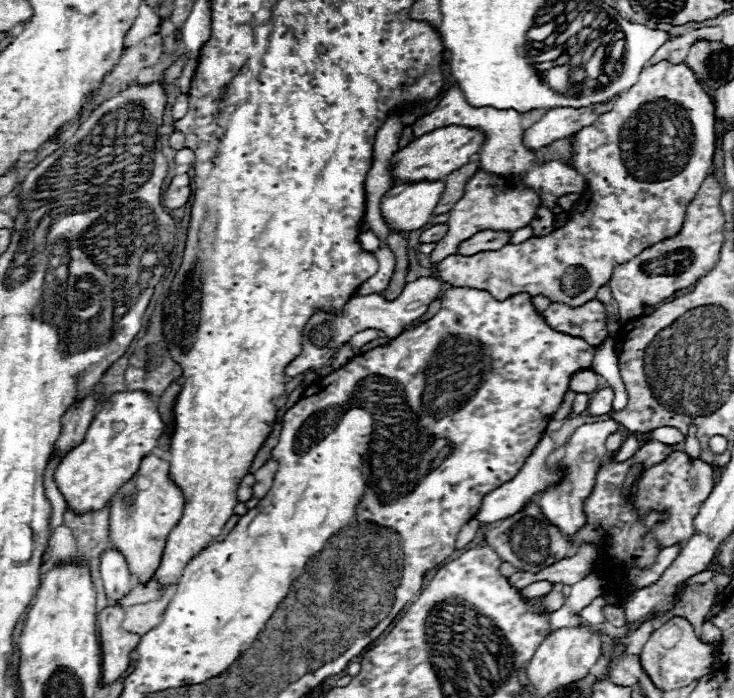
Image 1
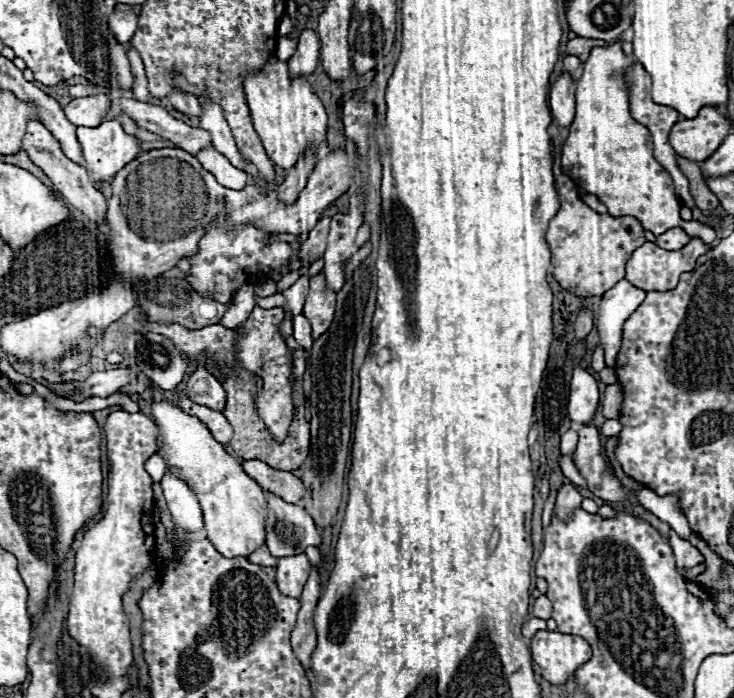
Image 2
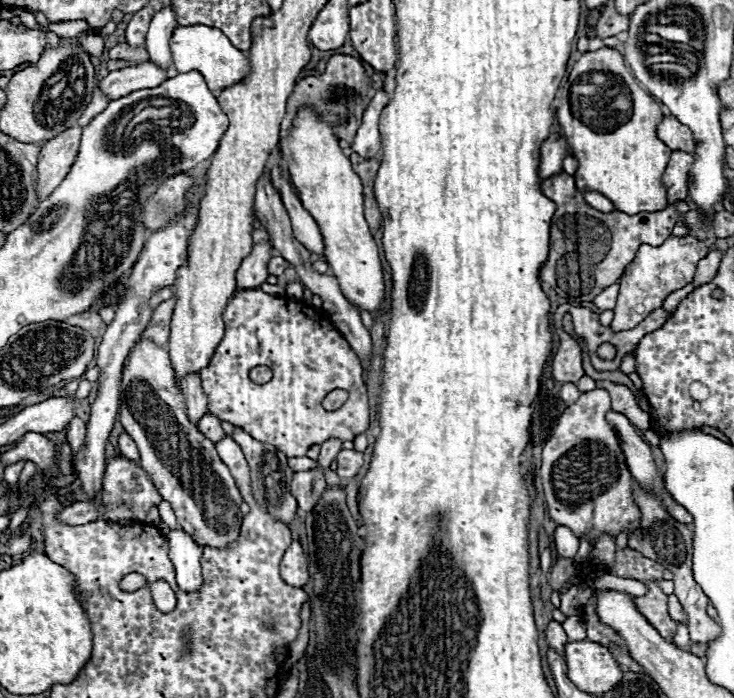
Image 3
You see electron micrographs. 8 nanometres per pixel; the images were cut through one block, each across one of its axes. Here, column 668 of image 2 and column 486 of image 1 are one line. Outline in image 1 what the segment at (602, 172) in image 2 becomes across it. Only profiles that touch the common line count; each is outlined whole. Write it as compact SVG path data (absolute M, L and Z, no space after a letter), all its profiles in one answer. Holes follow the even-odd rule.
M476 172L476 176L466 184L466 194L460 202L454 204L454 208L448 212L450 220L448 220L448 234L436 242L434 252L428 256L430 266L440 264L446 256L452 256L454 252L458 252L458 244L462 244L462 240L468 240L470 236L474 236L474 232L482 232L484 228L490 230L518 230L528 226L528 222L534 216L536 206L540 206L540 198L536 192L532 192L530 188L524 188L522 184L514 182L514 180L500 180L494 178L486 172Z

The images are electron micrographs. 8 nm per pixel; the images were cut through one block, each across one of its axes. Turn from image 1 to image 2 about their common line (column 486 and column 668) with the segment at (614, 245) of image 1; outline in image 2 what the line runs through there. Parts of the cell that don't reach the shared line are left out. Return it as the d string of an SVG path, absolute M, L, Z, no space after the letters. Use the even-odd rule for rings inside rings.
M696 236L682 250L664 250L664 248L656 246L654 242L646 242L640 248L636 248L634 254L630 256L630 260L626 264L626 276L624 278L632 286L636 286L636 288L640 288L644 292L668 292L668 290L674 290L678 286L680 274L694 270L696 258L702 256L702 252L706 252L706 250L710 250L710 246L706 246Z

